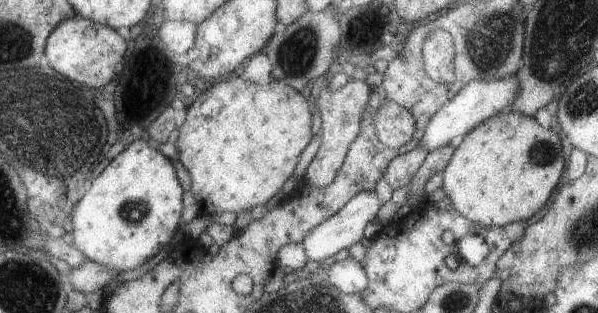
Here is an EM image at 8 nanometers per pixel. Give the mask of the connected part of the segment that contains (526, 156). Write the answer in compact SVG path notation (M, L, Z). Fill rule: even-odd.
M502 111L499 114L494 114L492 117L485 119L482 123L473 127L462 139L461 143L454 148L445 169L442 172L442 189L446 193L452 207L458 214L462 215L469 221L476 222L480 226L486 227L503 227L508 223L516 221L526 221L529 217L539 211L554 191L558 180L564 176L565 163L562 155L562 148L560 145L560 137L556 132L552 131L550 127L542 127L536 123L533 116L524 115L518 112Z

